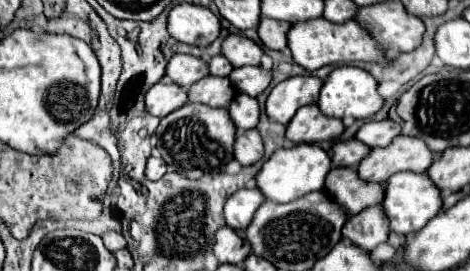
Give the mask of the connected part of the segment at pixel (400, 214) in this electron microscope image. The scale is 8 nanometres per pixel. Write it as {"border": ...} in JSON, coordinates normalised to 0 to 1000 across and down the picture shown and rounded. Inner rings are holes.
{"border":[[[840,638],[823,675],[819,675],[819,734],[815,734],[815,771],[832,815],[832,852],[840,860],[887,860],[896,852],[943,764],[938,705],[934,690],[913,661],[909,638]]]}

